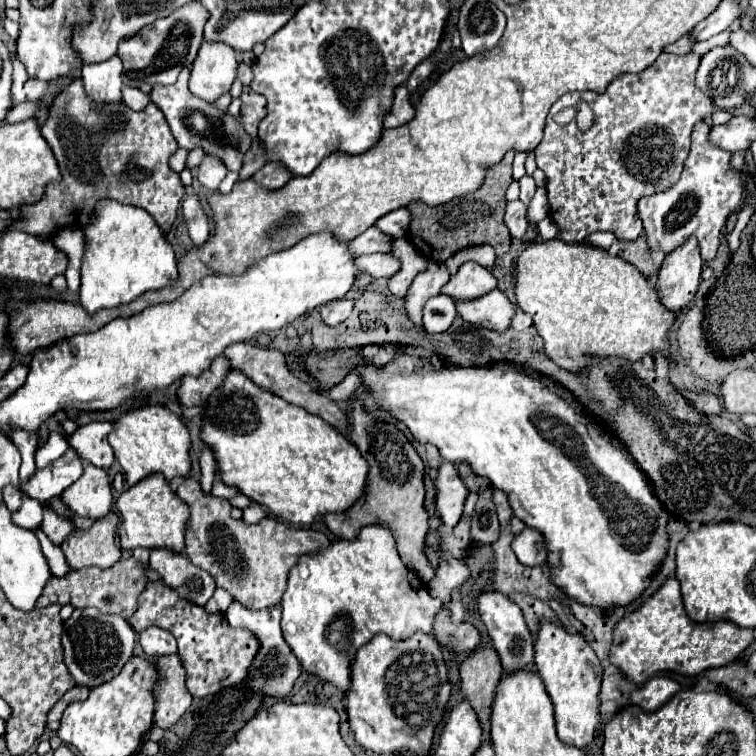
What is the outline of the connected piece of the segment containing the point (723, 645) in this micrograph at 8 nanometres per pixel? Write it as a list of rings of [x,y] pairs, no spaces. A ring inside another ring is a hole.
[[[666,578],[662,582],[662,586],[648,600],[642,602],[640,608],[632,610],[630,614],[626,612],[624,618],[618,620],[612,636],[614,636],[614,642],[612,642],[612,650],[610,650],[610,662],[614,662],[614,666],[618,666],[624,672],[624,676],[638,686],[648,682],[652,676],[656,676],[660,672],[680,672],[680,674],[694,676],[694,674],[700,674],[702,670],[730,664],[734,660],[738,660],[746,652],[746,648],[752,644],[750,628],[740,628],[730,622],[714,622],[714,624],[692,622],[686,616],[686,610],[682,604],[678,578]]]

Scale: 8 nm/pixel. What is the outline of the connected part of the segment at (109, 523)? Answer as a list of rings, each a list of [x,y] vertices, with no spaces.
[[[116,512],[106,514],[104,518],[96,520],[92,528],[78,530],[78,534],[70,534],[62,542],[62,552],[70,568],[80,570],[88,566],[110,568],[114,562],[120,560],[120,544],[116,542],[120,518]]]

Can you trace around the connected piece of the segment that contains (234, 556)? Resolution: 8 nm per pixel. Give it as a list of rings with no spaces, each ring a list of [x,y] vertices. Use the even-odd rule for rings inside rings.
[[[186,478],[178,486],[176,494],[190,506],[190,520],[186,526],[186,556],[194,566],[206,570],[216,580],[218,588],[228,590],[234,602],[248,606],[248,610],[266,610],[278,606],[286,590],[288,572],[298,558],[330,546],[324,532],[284,528],[284,524],[270,516],[262,518],[258,524],[234,520],[230,516],[230,500],[204,494],[200,482],[194,478]]]

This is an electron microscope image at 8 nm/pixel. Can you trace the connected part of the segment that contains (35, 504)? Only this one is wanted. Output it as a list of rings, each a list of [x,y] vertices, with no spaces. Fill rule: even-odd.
[[[22,494],[22,504],[16,512],[10,512],[12,514],[12,522],[16,526],[22,526],[22,528],[28,528],[28,530],[34,530],[40,526],[42,522],[42,504],[34,498],[28,498],[26,494]]]

